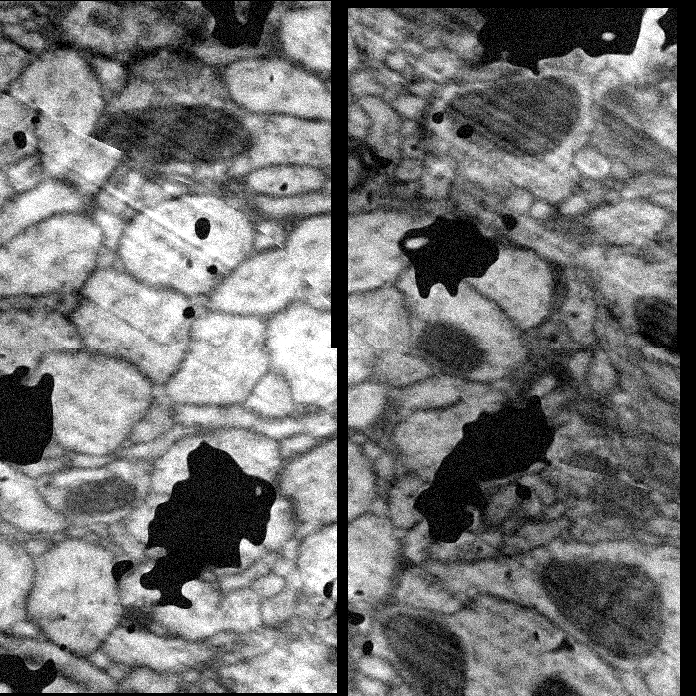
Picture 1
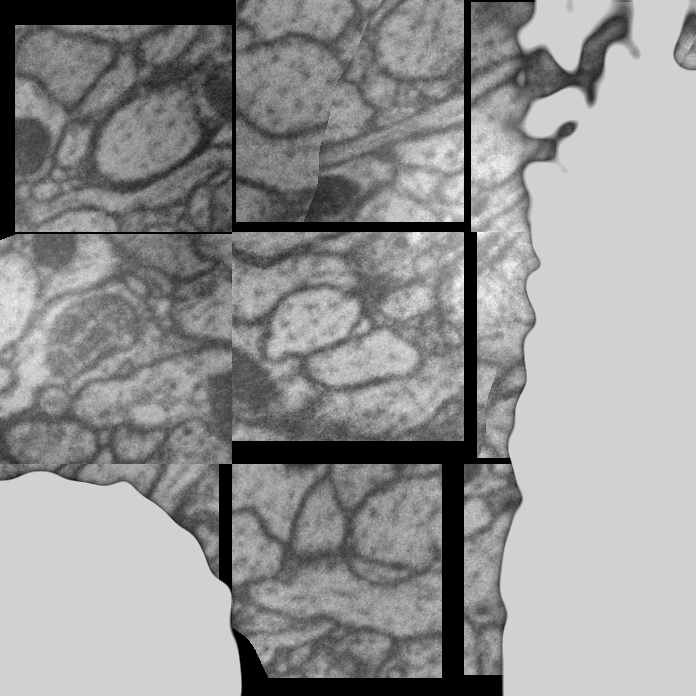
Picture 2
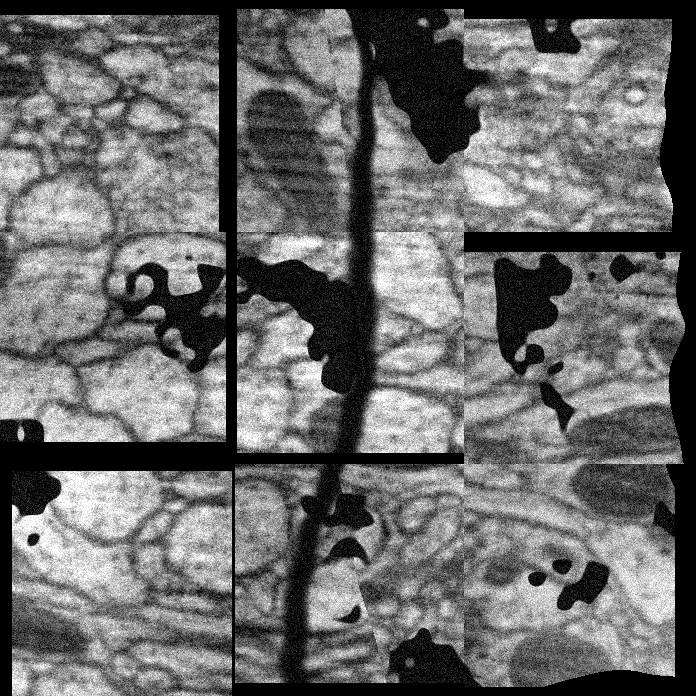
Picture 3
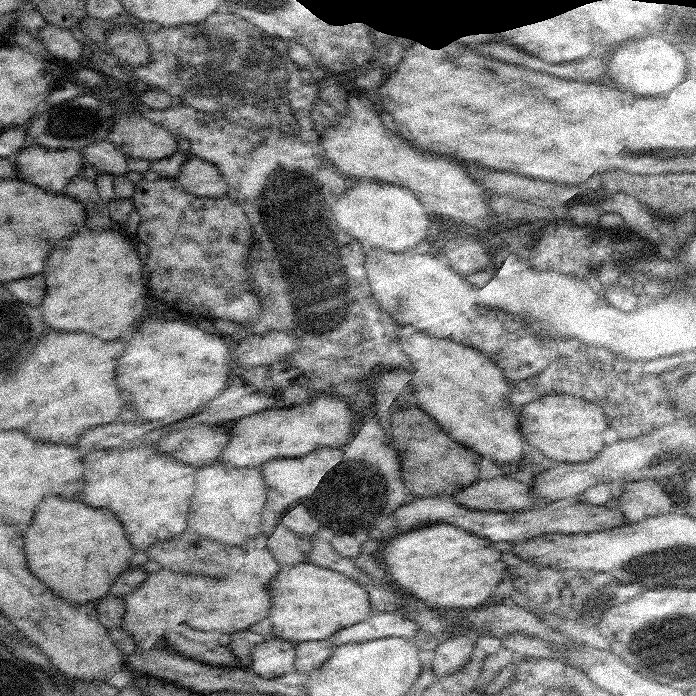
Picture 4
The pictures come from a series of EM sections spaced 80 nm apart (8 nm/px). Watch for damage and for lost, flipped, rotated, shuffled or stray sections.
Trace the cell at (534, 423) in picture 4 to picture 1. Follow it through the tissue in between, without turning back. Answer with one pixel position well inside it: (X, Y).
(520, 280)

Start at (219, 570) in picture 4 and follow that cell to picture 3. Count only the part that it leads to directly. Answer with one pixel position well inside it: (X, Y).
(205, 483)

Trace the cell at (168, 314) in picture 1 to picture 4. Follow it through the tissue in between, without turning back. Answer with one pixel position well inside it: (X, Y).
(150, 493)

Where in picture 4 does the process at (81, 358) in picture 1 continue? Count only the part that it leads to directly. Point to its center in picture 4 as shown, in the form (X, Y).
(78, 552)

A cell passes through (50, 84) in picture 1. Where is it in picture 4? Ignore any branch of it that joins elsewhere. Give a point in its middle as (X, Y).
(95, 284)

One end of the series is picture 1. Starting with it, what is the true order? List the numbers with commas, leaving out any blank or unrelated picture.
1, 2, 3, 4

